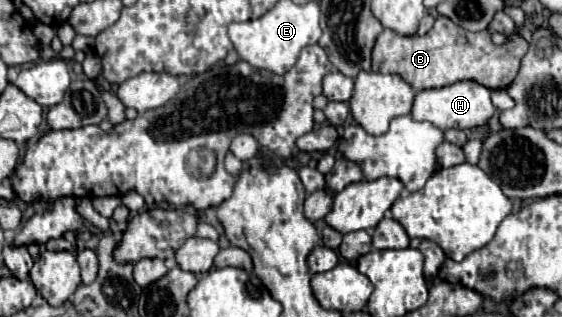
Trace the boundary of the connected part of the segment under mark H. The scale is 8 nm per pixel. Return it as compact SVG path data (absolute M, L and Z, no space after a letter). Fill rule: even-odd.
M457 81L447 87L419 91L415 95L413 109L411 109L411 117L415 121L429 121L429 123L437 125L441 131L447 131L451 127L453 129L471 129L471 127L485 125L493 117L493 113L495 113L495 107L491 103L491 91L475 81Z

